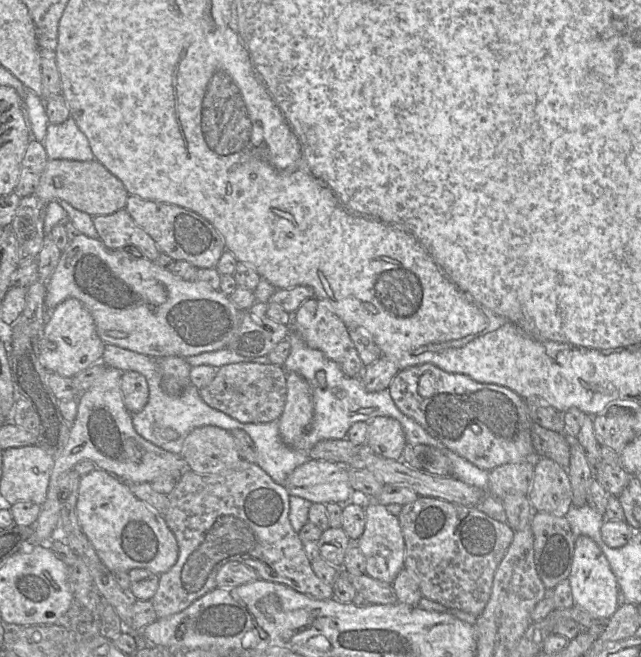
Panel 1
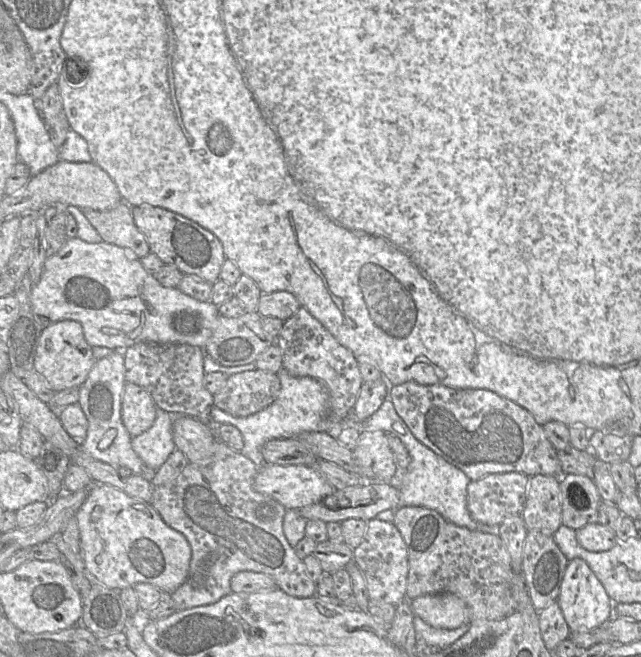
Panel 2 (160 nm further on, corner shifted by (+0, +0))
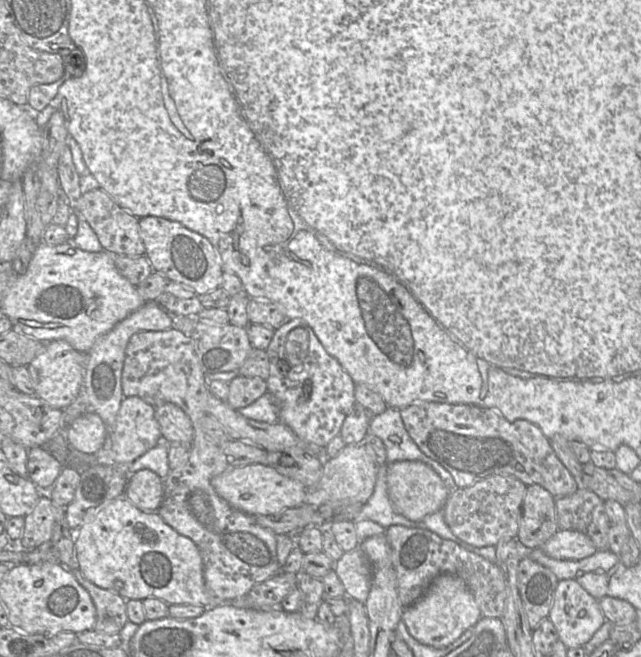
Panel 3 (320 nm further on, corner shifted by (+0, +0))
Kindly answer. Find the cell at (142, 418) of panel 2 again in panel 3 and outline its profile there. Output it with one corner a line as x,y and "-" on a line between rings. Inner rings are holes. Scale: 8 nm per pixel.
124,396
112,433
111,451
105,452
103,449
97,451
95,453
97,462
128,465
155,447
161,437
160,425
155,418
155,407
137,396

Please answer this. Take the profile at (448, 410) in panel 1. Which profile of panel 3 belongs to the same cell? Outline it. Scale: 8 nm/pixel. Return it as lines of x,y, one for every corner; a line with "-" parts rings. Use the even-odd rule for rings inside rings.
415,402
399,411
405,429
418,448
452,475
457,488
469,487
492,475
513,476
526,486
539,484
555,499
571,495
579,488
579,484
555,454
549,439
538,426
527,420
510,422
496,410
469,404

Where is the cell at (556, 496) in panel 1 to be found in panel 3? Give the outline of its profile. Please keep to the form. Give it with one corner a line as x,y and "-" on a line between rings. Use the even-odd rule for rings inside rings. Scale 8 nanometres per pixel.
541,485
527,486
517,533
525,550
541,548
557,532
555,500

